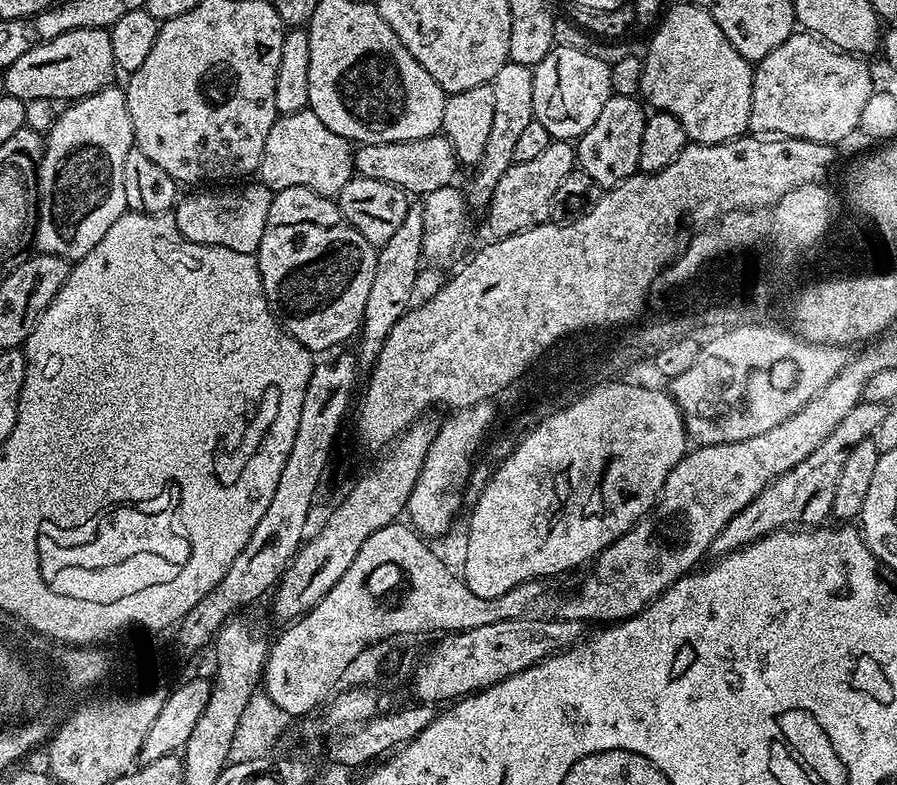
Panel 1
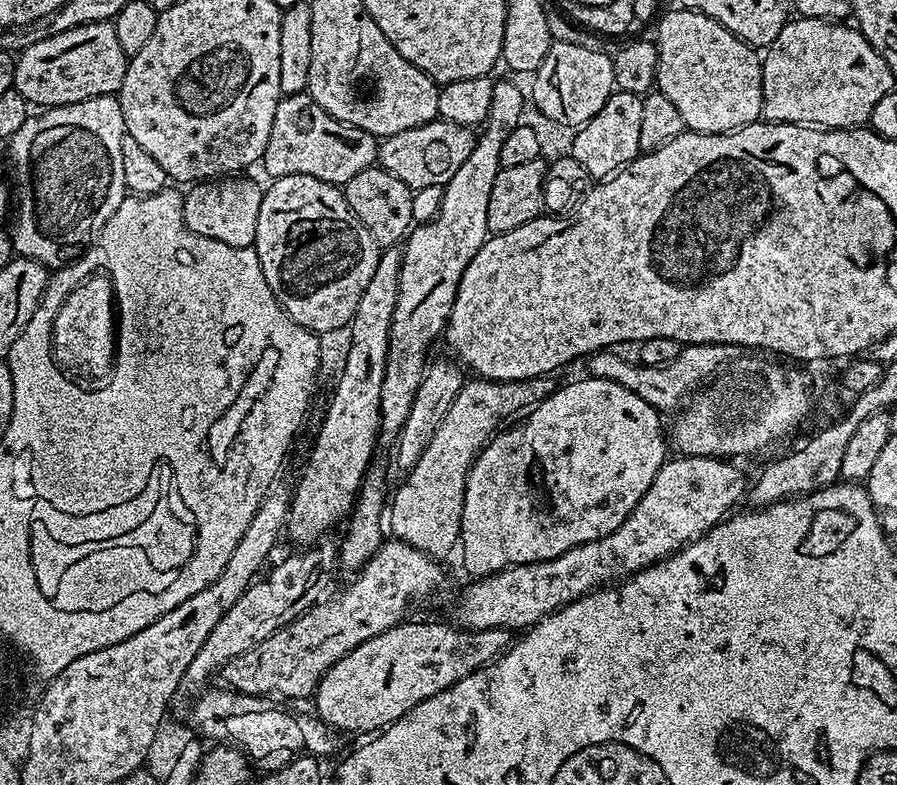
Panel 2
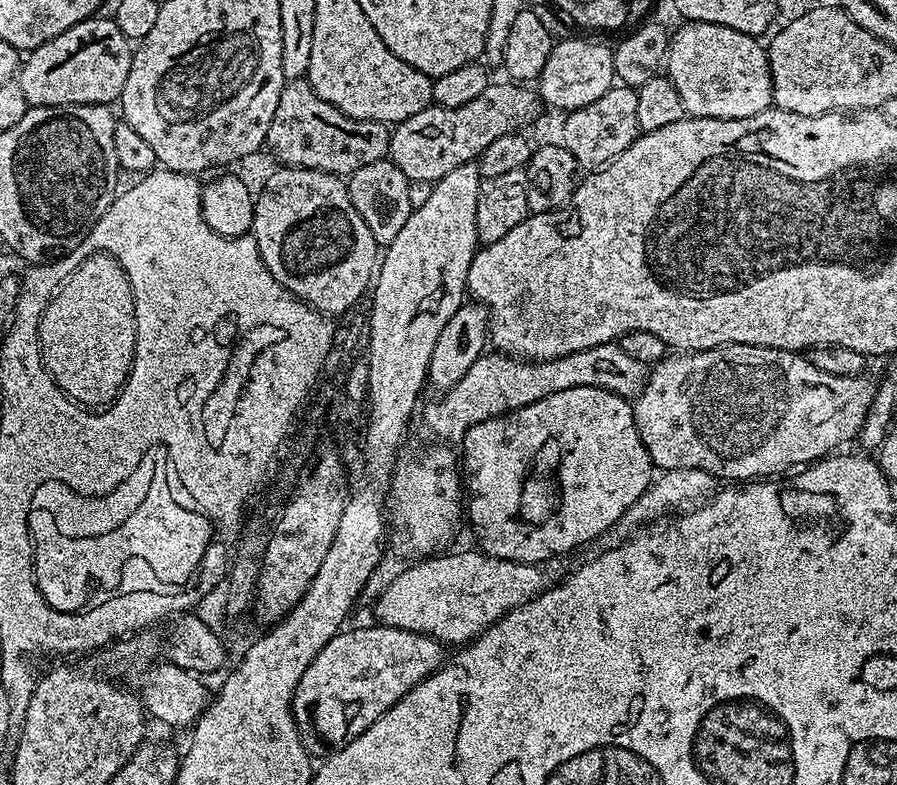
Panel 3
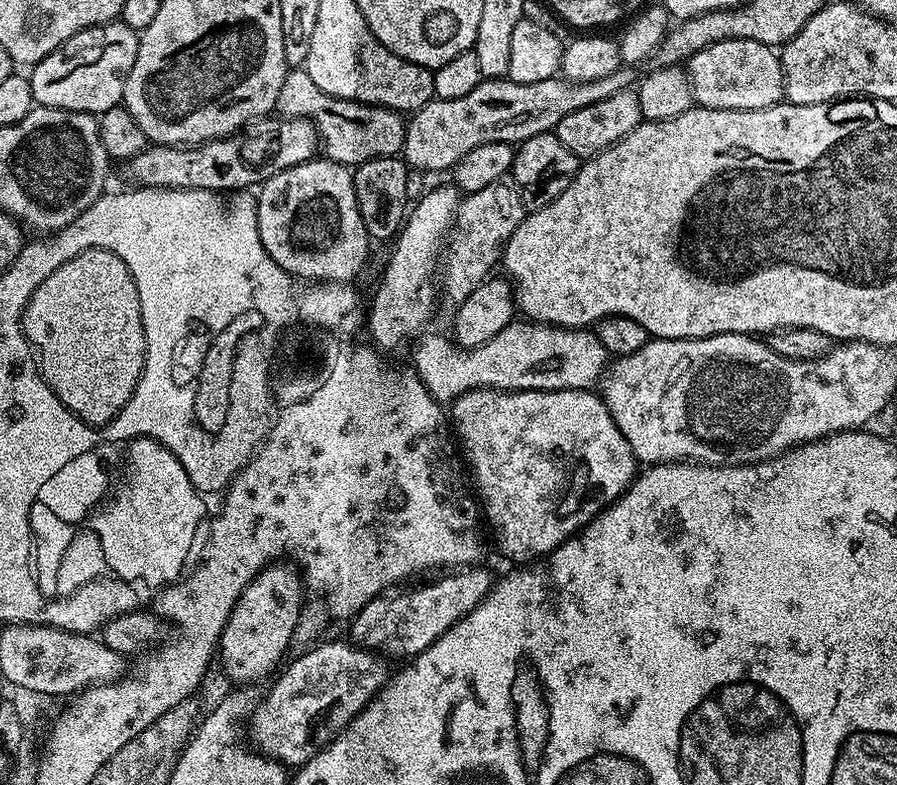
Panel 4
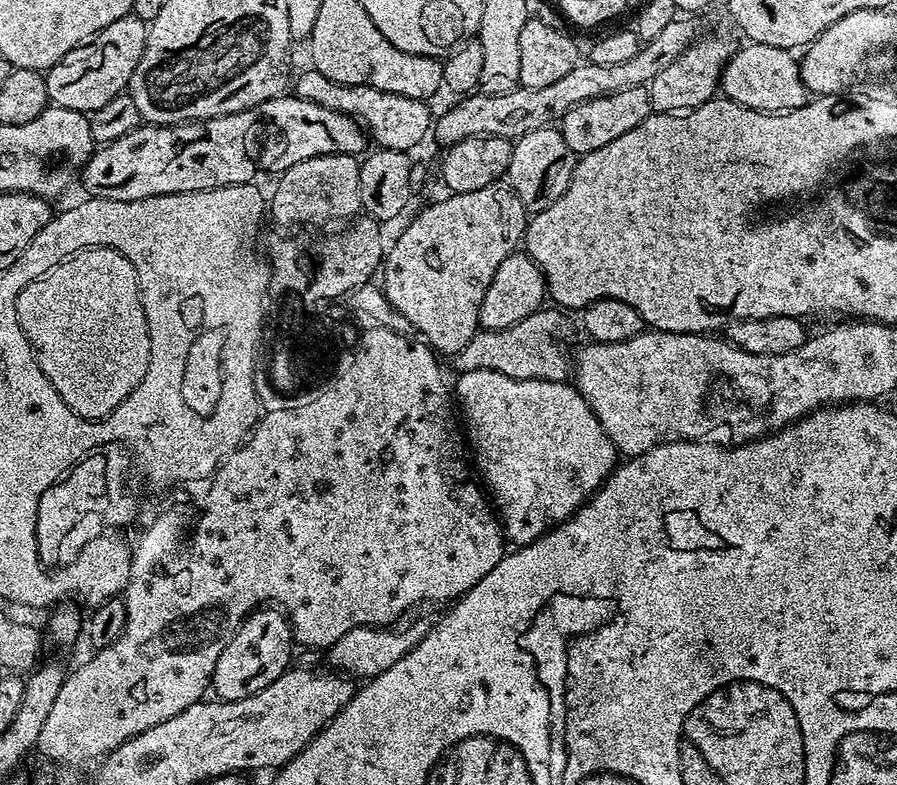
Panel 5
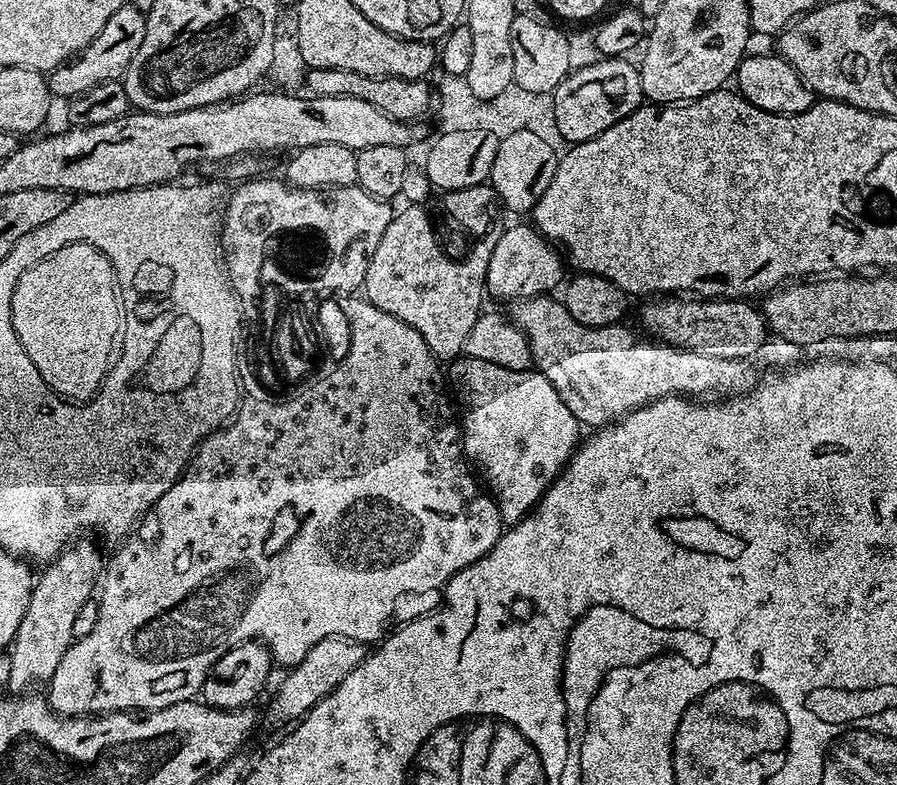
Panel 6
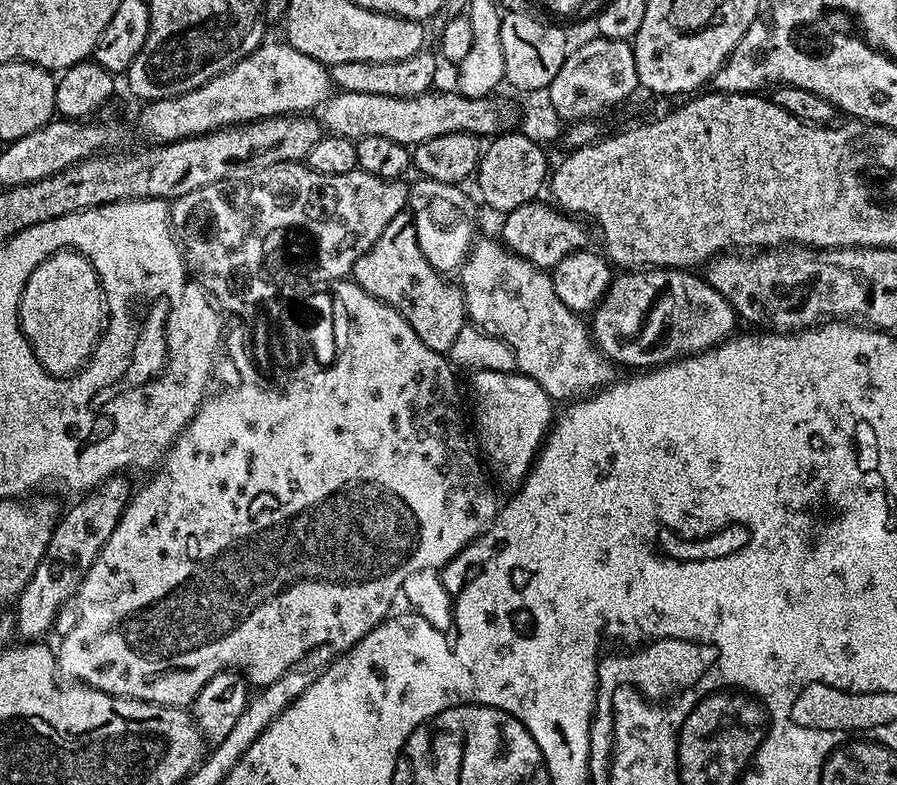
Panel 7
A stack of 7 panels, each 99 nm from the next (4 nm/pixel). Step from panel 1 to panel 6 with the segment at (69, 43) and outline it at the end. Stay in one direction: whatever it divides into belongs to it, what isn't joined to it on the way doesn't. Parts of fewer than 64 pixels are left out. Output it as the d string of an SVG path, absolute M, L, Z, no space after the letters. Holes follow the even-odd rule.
M127 6L114 10L114 14L110 14L110 22L102 26L94 42L87 44L68 63L52 69L47 77L49 92L56 98L60 96L75 98L87 94L94 86L111 80L120 80L124 71L130 66L134 54L138 54L138 46L142 46L142 38L146 38L145 13Z

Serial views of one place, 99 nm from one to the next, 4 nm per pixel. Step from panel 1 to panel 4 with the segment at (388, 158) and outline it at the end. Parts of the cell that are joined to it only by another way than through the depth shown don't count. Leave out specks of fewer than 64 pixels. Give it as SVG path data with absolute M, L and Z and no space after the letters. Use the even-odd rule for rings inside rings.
M622 66L614 70L614 74L606 74L606 78L597 80L566 80L553 78L542 82L514 82L507 78L485 78L481 80L470 94L463 98L450 98L449 100L438 100L433 98L426 106L419 108L417 112L411 113L404 129L404 150L402 159L409 169L420 172L444 172L456 167L463 156L470 154L477 146L486 142L506 142L516 146L521 140L529 140L543 132L551 132L566 118L566 114L574 114L574 110L590 106L594 102L602 102L614 94L631 89L637 83L637 69L632 66Z

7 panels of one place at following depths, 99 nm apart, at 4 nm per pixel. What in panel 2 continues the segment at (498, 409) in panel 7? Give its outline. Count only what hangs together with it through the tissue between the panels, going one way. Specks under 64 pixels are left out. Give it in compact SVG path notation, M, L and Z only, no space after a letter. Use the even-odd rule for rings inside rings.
M597 376L583 379L565 388L557 387L523 417L524 429L505 427L497 431L476 455L468 471L459 543L464 548L464 568L469 577L489 576L515 564L558 558L574 546L600 540L618 530L630 510L638 506L642 494L650 490L654 474L669 455L666 428L660 425L661 413L618 382Z

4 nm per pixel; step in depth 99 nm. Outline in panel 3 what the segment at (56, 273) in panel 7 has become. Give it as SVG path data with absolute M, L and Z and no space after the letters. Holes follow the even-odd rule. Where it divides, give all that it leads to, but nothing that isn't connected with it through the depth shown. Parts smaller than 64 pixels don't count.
M108 253L88 256L71 278L52 296L42 322L39 323L39 344L48 375L76 404L92 410L109 407L117 399L128 380L136 357L137 320L134 314L132 284L127 269Z

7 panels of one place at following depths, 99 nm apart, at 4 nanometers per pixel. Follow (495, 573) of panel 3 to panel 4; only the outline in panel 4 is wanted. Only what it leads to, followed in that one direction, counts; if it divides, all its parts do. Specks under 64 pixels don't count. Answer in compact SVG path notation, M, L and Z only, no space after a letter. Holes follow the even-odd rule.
M468 566L463 570L452 570L447 574L437 575L440 577L429 584L420 584L417 588L406 589L405 592L392 590L376 596L351 618L351 643L357 648L367 648L370 652L383 654L388 658L417 656L488 597L494 576L480 567Z

